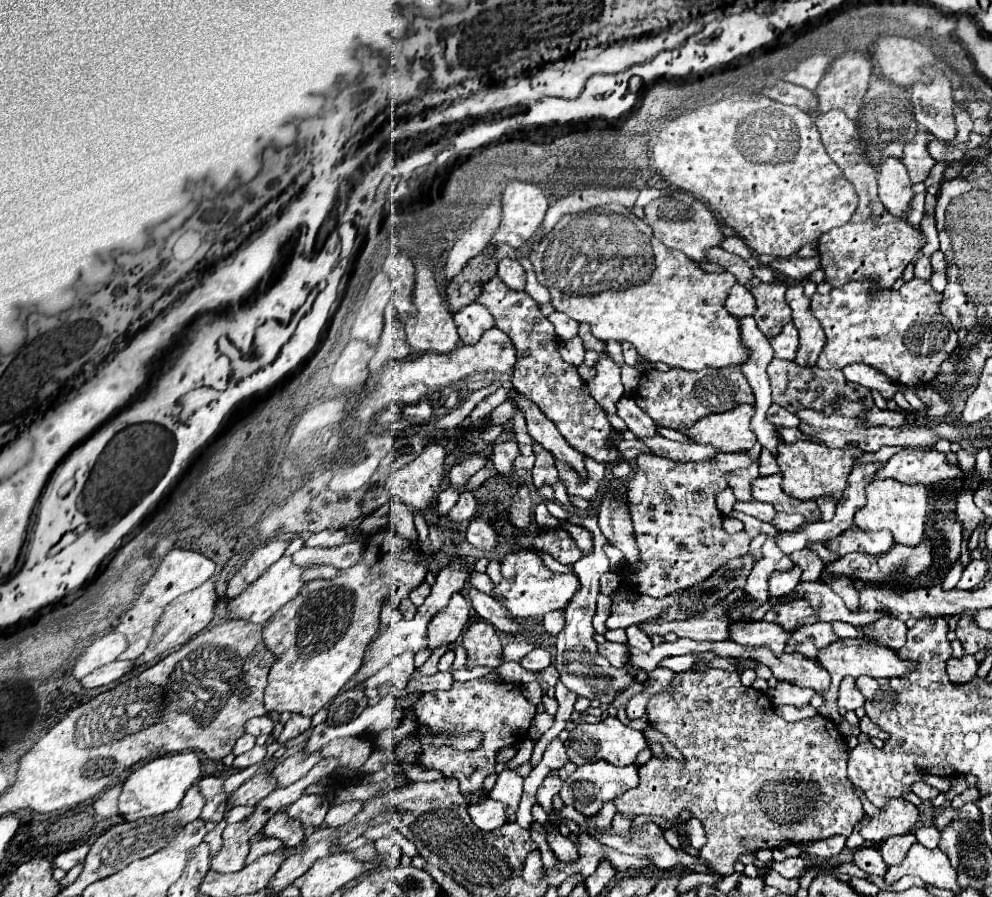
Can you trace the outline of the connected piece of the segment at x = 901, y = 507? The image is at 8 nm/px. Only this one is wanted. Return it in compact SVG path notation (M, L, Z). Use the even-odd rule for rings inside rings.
M892 478L872 480L866 488L866 506L854 516L854 524L860 530L890 530L896 544L918 546L924 538L924 520L928 512L928 490L920 484L902 484Z

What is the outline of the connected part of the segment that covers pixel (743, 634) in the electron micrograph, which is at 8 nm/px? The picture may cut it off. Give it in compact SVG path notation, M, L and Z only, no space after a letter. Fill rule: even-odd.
M814 614L808 616L806 620L800 620L796 628L792 630L784 630L780 624L772 624L772 622L742 622L742 624L734 624L730 628L730 640L738 642L738 644L744 644L744 646L768 646L774 654L782 654L784 648L786 648L786 642L788 638L800 630L800 626L806 626L806 624L816 624L820 622Z

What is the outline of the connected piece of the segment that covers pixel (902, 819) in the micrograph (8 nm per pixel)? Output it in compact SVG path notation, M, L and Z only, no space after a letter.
M892 798L878 816L868 816L868 824L860 828L860 834L870 844L880 844L888 836L908 834L918 822L918 808L904 798Z

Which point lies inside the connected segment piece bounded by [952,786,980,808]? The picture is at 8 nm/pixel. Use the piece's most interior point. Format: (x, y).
(971, 794)

